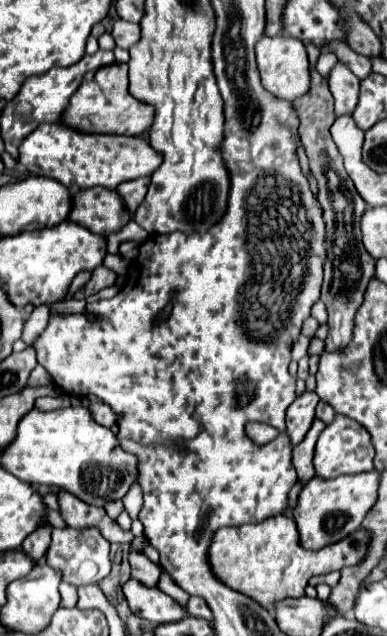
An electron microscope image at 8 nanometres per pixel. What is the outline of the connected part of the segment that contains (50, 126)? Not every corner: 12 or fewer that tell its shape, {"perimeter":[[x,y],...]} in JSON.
{"perimeter":[[44,123],[22,141],[30,173],[70,189],[152,175],[142,137]]}

